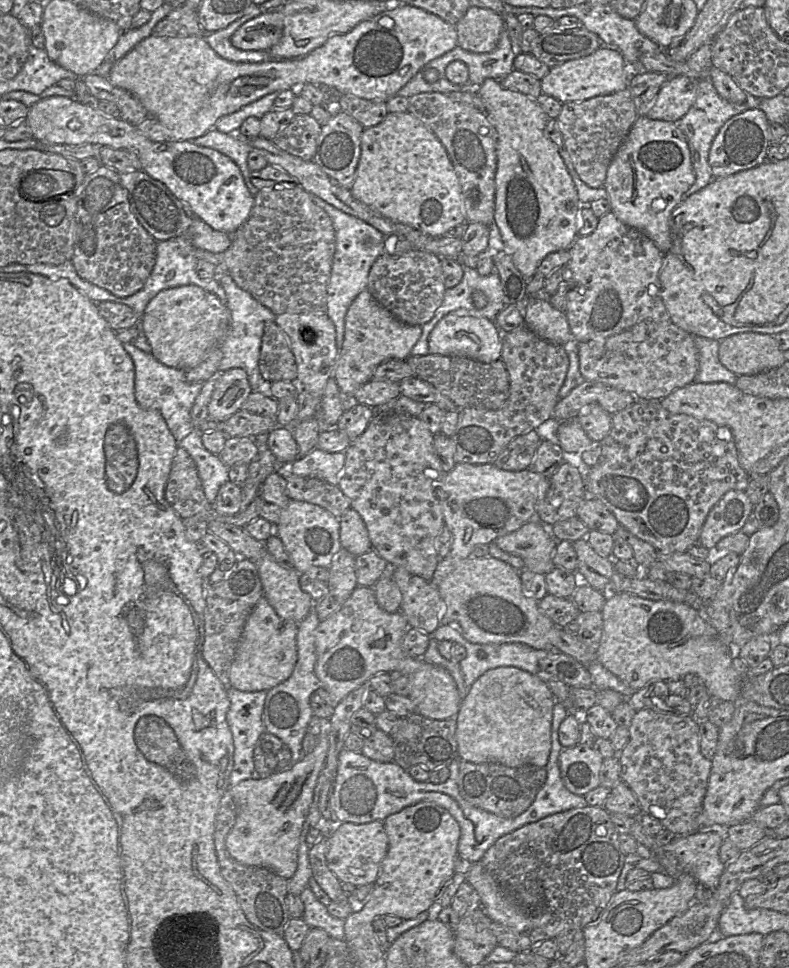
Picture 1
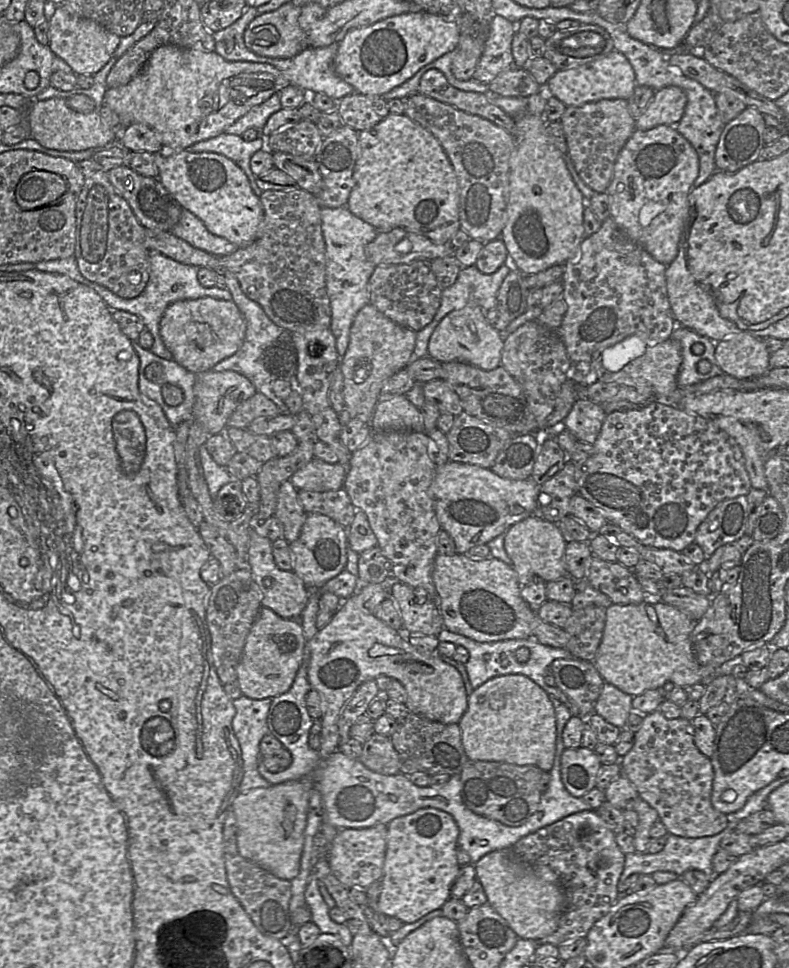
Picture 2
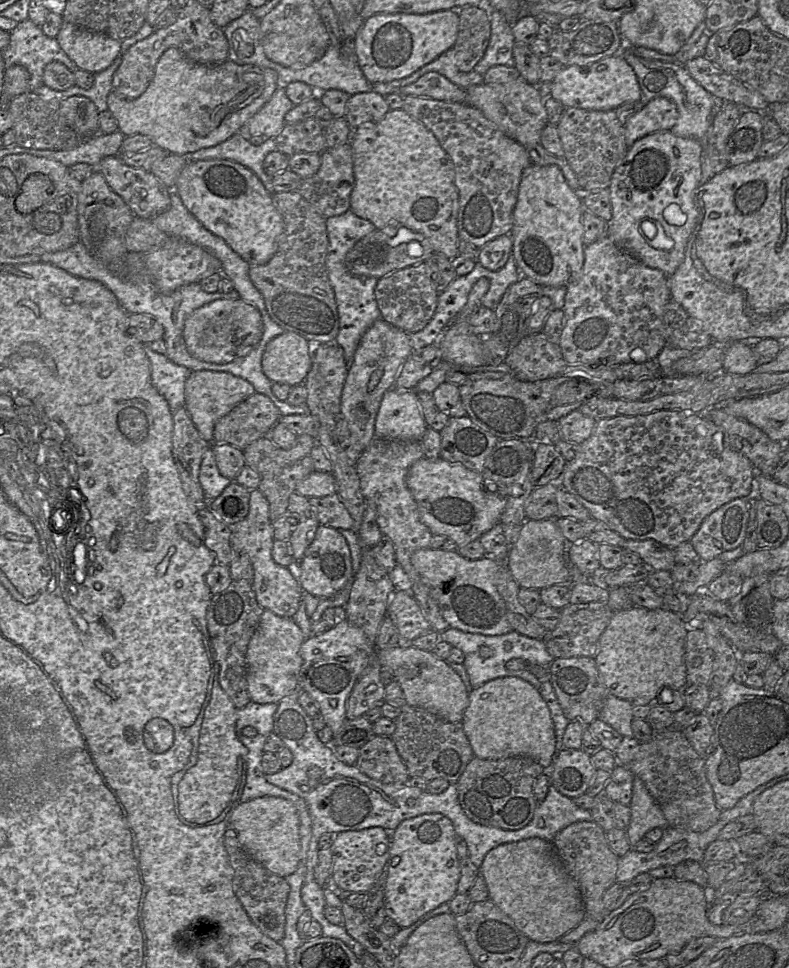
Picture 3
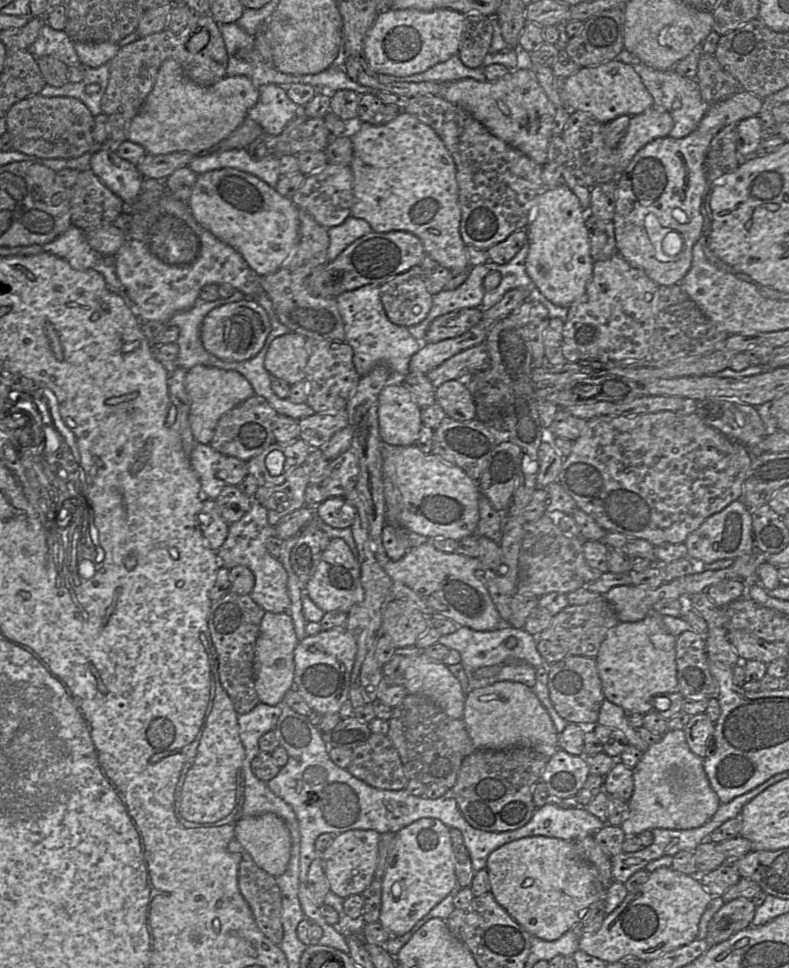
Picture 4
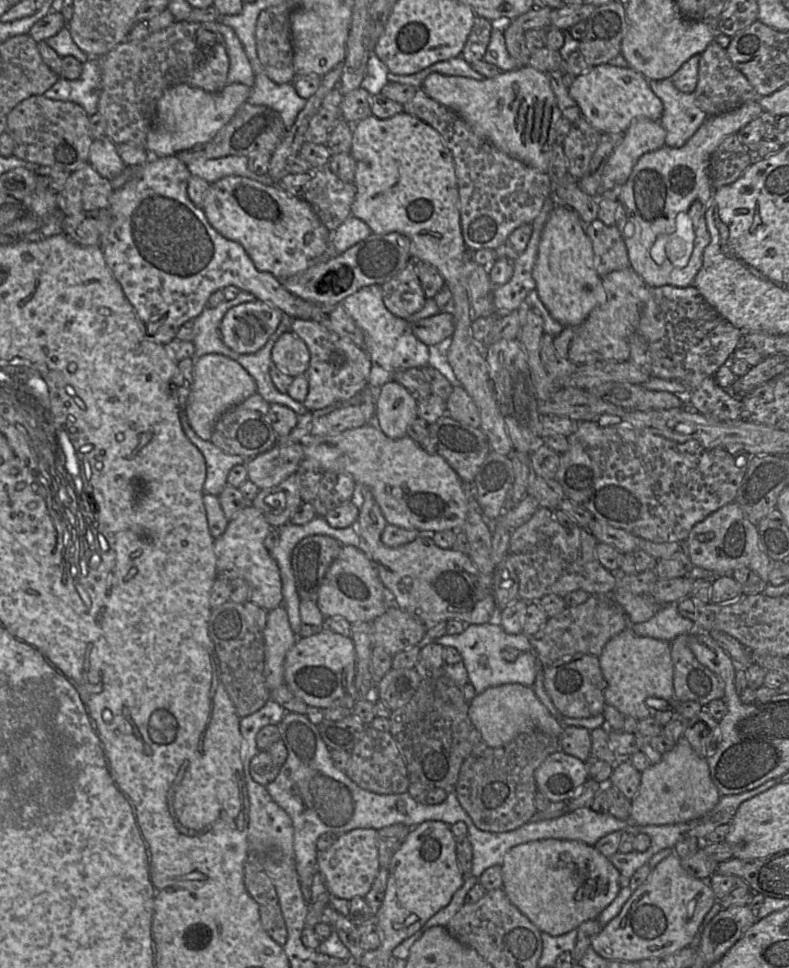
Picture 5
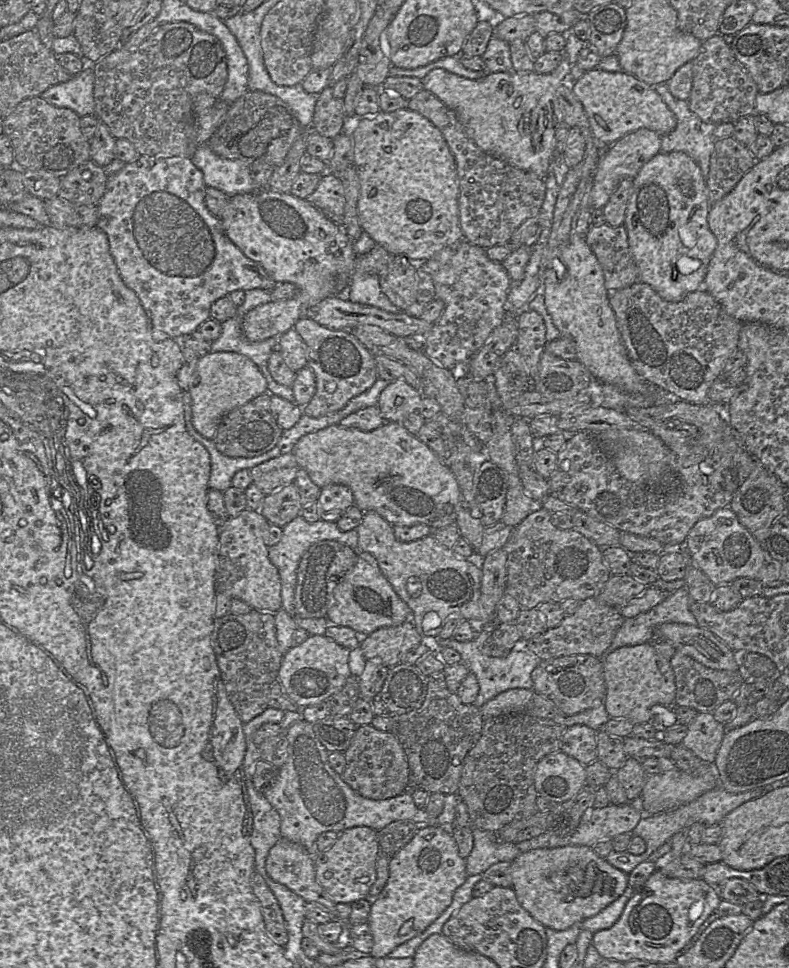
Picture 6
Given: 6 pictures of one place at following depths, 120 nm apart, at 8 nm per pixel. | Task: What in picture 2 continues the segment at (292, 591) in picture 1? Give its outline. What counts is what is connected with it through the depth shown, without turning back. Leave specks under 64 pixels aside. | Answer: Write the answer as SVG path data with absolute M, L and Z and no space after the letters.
M257 524L250 529L249 547L245 566L250 570L252 577L259 586L262 594L261 605L274 611L284 619L297 619L307 605L310 590L294 571L284 571L278 568L272 554L272 542L257 533Z

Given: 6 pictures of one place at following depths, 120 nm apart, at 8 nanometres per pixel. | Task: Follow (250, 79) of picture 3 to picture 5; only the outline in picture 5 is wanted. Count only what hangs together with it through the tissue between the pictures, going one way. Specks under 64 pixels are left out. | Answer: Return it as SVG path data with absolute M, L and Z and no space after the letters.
M242 83L227 84L219 92L179 84L165 90L156 107L156 114L147 135L145 149L151 157L176 155L196 145L210 141L245 103L251 88Z

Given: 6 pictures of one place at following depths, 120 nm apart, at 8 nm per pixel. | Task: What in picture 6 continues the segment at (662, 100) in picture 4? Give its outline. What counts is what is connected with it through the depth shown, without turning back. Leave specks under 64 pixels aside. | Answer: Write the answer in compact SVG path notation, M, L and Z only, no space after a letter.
M666 84L655 86L656 92L675 114L675 129L661 136L661 152L684 152L700 167L707 184L710 158L716 140L714 130L717 124L703 122L688 105L688 101L675 98Z

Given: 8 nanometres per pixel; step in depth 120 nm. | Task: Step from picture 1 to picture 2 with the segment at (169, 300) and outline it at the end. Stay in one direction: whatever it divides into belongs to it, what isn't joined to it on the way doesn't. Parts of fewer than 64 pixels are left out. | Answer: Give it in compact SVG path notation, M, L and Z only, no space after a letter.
M213 297L178 300L166 308L159 332L173 360L186 370L199 374L212 370L218 362L239 350L245 338L246 321L232 300Z

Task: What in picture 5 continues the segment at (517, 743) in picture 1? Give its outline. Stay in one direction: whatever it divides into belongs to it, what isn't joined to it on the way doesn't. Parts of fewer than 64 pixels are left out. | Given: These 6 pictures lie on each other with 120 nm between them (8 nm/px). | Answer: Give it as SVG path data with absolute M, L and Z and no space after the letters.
M518 683L491 687L476 695L469 702L468 715L482 741L491 748L503 747L520 734L532 731L541 731L560 740L564 728L552 717L531 687Z

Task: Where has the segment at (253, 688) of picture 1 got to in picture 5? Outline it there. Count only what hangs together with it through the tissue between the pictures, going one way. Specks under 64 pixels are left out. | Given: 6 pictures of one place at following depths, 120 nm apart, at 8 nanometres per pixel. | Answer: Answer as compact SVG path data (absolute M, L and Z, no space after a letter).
M281 605L268 612L267 623L264 629L264 642L265 642L265 664L264 676L268 689L270 691L276 689L284 684L284 664L286 656L290 649L296 644L297 636L294 635L286 609Z

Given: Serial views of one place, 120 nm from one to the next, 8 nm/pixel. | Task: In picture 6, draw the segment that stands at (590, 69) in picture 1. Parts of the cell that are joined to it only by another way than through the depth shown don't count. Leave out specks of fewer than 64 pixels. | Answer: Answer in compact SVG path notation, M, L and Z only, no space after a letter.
M597 67L588 70L572 84L572 92L584 107L593 135L604 147L640 128L653 130L662 136L677 125L675 114L655 87L624 71L607 72Z

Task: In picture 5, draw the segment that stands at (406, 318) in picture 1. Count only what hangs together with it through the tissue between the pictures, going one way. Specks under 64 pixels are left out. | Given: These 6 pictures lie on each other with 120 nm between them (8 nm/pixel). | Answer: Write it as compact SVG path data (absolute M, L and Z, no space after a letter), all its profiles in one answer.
M413 260L383 283L381 288L384 305L397 317L406 319L421 310L425 304L426 298Z

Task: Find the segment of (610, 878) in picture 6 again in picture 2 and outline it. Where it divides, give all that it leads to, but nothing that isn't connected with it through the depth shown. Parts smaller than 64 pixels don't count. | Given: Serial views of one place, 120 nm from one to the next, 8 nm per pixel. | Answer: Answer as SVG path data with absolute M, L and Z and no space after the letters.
M510 849L488 853L474 866L476 880L481 883L484 889L487 903L508 923L519 939L540 940L556 931L566 907L566 896L557 875L549 867L530 867L515 863L510 859Z

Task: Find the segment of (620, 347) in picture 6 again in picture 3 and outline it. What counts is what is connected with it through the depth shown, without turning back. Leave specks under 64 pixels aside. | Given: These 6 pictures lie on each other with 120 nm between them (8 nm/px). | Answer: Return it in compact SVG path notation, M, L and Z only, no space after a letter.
M531 163L521 176L513 210L512 254L523 274L541 286L566 286L571 275L584 264L584 206L580 192L568 185L556 165Z

